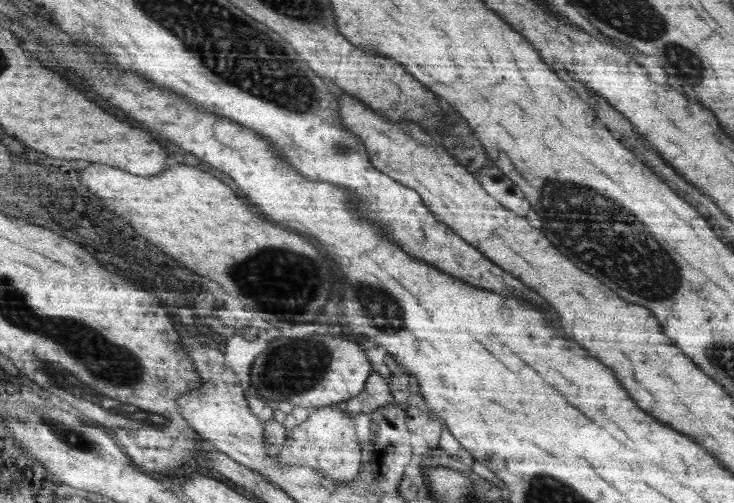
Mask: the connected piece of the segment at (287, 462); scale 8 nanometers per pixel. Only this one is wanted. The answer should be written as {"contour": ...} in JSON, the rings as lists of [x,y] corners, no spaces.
{"contour":[[[342,404],[322,406],[310,409],[304,422],[298,423],[287,433],[283,449],[279,453],[283,466],[312,466],[312,470],[320,470],[324,478],[332,478],[334,482],[350,482],[362,469],[361,448],[356,438],[357,430],[353,418],[343,410]]]}

